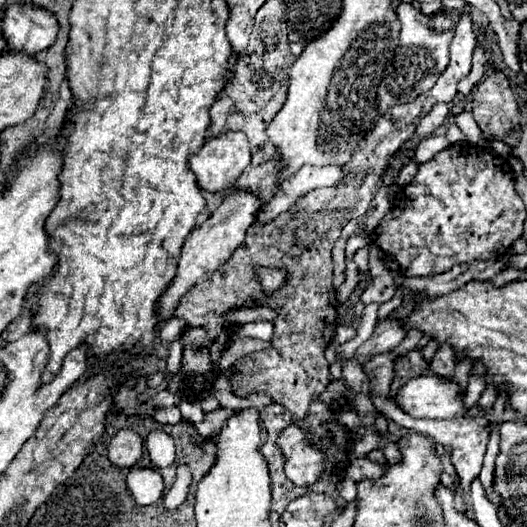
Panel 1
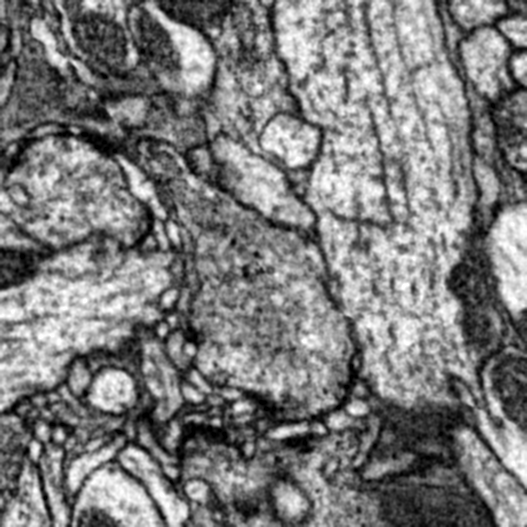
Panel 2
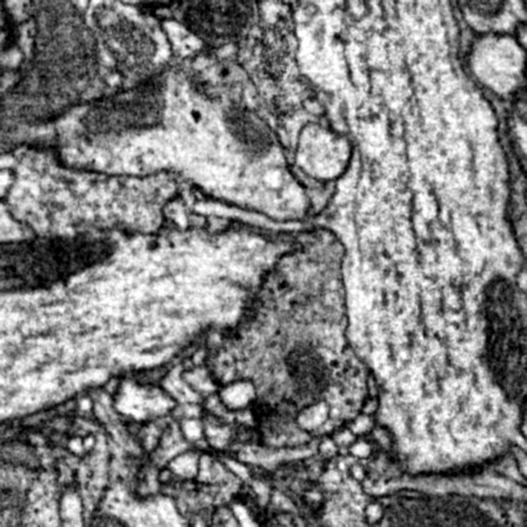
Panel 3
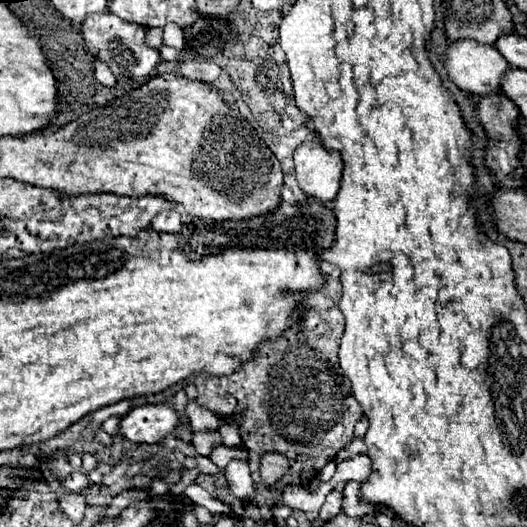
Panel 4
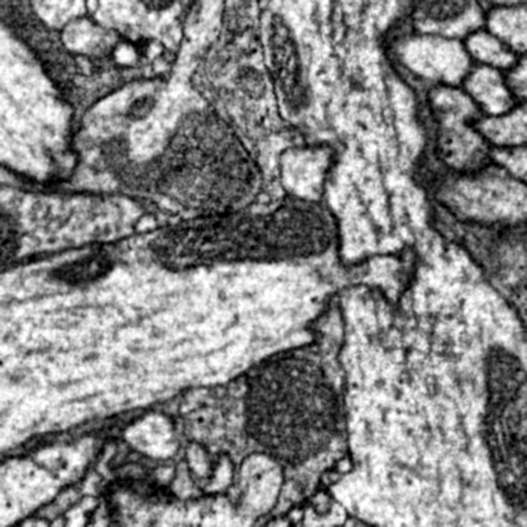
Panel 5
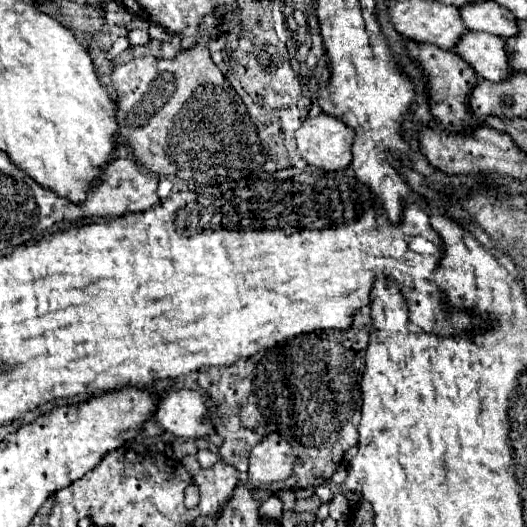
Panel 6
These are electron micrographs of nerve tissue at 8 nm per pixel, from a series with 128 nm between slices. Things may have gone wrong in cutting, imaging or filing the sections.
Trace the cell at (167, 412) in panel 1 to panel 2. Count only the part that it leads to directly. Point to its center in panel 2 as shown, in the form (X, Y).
(337, 420)

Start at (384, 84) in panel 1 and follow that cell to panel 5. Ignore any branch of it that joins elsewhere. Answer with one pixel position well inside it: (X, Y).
(81, 36)

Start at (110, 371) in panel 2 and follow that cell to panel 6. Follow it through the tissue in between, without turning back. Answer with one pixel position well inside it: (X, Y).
(181, 412)

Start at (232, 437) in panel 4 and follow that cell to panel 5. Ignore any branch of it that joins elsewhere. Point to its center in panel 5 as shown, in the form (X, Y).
(222, 479)

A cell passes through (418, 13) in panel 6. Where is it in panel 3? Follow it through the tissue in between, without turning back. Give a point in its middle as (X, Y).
(499, 63)

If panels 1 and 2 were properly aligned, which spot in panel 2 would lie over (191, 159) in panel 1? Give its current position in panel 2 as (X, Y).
(323, 143)

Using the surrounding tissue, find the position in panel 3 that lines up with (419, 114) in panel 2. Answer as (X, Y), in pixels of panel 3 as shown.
(451, 130)

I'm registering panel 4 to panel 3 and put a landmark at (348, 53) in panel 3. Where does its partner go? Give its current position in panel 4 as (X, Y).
(345, 72)

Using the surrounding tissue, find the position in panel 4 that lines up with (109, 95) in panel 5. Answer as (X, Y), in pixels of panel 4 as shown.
(124, 87)

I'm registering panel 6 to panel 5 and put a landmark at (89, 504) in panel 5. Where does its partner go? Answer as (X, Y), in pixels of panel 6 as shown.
(105, 478)

